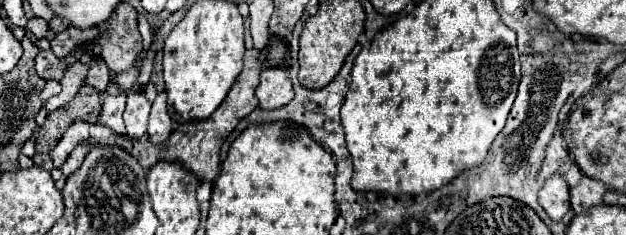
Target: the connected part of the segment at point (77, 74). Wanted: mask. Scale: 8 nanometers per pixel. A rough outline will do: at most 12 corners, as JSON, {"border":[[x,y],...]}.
{"border":[[74,64],[60,80],[62,92],[44,104],[48,112],[66,106],[86,80],[86,64]]}

